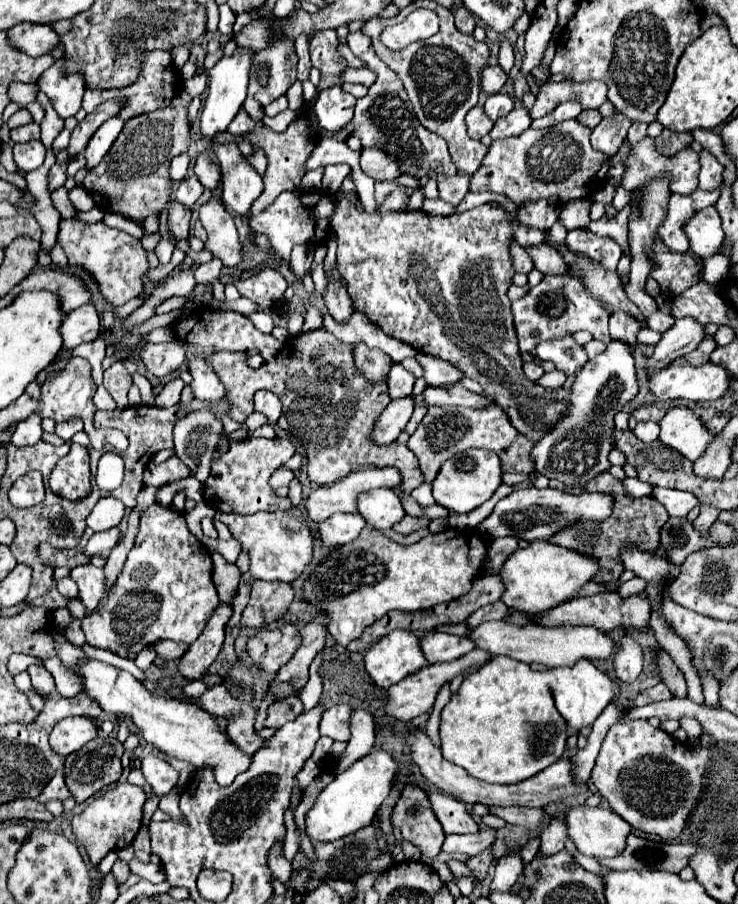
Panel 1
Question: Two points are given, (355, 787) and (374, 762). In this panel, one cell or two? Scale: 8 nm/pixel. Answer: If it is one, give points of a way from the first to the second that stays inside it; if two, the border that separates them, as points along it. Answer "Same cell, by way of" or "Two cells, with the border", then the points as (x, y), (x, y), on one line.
Same cell, by way of (369, 776)

